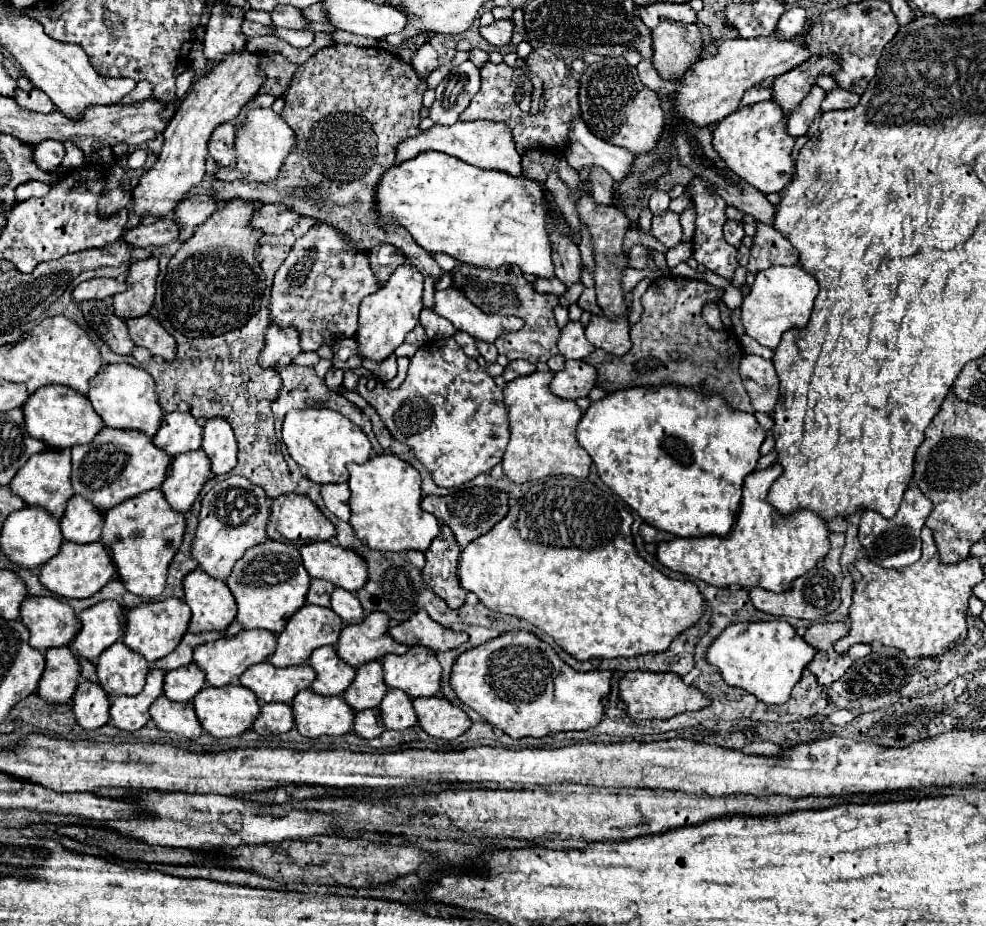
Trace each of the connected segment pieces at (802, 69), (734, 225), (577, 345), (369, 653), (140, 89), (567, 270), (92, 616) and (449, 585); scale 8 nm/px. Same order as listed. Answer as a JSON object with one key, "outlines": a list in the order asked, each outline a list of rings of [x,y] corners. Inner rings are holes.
{"outlines":[[[[811,57],[809,61],[801,63],[799,67],[791,69],[789,73],[779,75],[773,81],[773,85],[771,85],[773,97],[781,105],[783,113],[789,115],[789,111],[795,109],[801,103],[801,99],[809,93],[817,75],[829,75],[837,69],[839,69],[839,65],[835,65],[835,59],[831,61],[829,57]]],[[[727,221],[727,223],[725,223],[725,239],[727,239],[733,247],[739,249],[743,237],[745,237],[743,223],[739,223],[739,221]]],[[[569,321],[561,329],[559,337],[559,353],[565,359],[585,359],[595,347],[585,337],[585,327],[579,321]]],[[[369,613],[361,623],[347,625],[341,631],[337,653],[343,661],[359,667],[369,661],[381,661],[387,653],[405,655],[409,647],[389,637],[389,617],[385,613]]],[[[141,81],[133,89],[133,95],[129,93],[127,97],[123,97],[123,103],[137,103],[137,101],[145,101],[145,99],[153,99],[153,91],[151,91],[151,85],[147,81]]],[[[553,233],[553,265],[555,275],[569,287],[579,281],[581,275],[581,253],[573,241]]],[[[101,601],[85,609],[79,615],[81,631],[71,643],[75,653],[95,663],[107,647],[111,647],[123,637],[121,615],[123,607],[117,601]]],[[[441,523],[441,533],[425,551],[427,563],[423,567],[423,579],[429,589],[449,605],[449,609],[459,609],[467,597],[467,591],[457,579],[459,555],[461,547],[457,545],[453,531],[445,523]]]]}

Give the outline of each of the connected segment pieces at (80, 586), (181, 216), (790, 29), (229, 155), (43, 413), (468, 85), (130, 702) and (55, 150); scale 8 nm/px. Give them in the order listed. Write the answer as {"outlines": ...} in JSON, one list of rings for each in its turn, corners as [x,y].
{"outlines":[[[[65,541],[61,545],[61,551],[51,557],[39,573],[41,583],[55,595],[65,597],[65,599],[85,599],[101,591],[111,579],[115,577],[115,565],[113,559],[109,557],[105,545],[101,541],[87,543],[87,545],[77,545],[73,541]]],[[[189,195],[185,201],[181,201],[181,205],[177,205],[177,209],[173,211],[173,219],[181,227],[197,227],[213,215],[215,205],[217,203],[207,195]]],[[[793,7],[781,15],[775,35],[781,39],[793,39],[799,33],[803,33],[805,21],[807,21],[807,11],[803,7]]],[[[231,123],[219,125],[209,139],[209,155],[221,165],[221,167],[233,167],[235,163],[235,151],[233,151],[233,135],[235,127]]],[[[47,385],[37,389],[29,395],[27,403],[23,405],[23,413],[29,435],[41,439],[43,443],[55,449],[91,443],[91,439],[103,429],[103,421],[91,409],[89,399],[83,393],[77,393],[75,389],[69,389],[65,385]]],[[[471,61],[461,63],[453,71],[449,71],[447,77],[435,89],[431,119],[441,125],[455,125],[479,87],[481,87],[479,69]]],[[[151,669],[147,675],[145,689],[135,697],[115,697],[111,703],[111,723],[117,729],[137,731],[149,721],[149,705],[163,695],[165,671]]],[[[41,141],[41,145],[35,145],[33,153],[35,153],[35,161],[41,169],[55,171],[65,157],[65,147],[63,147],[63,143],[57,143],[57,141]]]]}

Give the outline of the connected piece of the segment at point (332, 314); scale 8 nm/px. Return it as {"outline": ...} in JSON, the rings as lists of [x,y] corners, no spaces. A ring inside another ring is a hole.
{"outline":[[[315,223],[307,235],[295,241],[289,257],[275,273],[271,289],[271,323],[277,323],[281,327],[295,327],[301,337],[301,349],[317,351],[323,343],[333,345],[339,337],[353,337],[357,333],[359,305],[363,297],[375,293],[377,289],[379,281],[369,267],[369,257],[363,251],[353,249],[353,245],[349,245],[349,239],[345,239],[345,235],[341,235],[337,229],[325,223]]]}

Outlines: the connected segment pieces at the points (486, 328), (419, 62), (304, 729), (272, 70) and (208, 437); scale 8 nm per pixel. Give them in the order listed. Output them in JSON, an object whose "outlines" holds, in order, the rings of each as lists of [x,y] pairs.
{"outlines":[[[[455,287],[435,293],[435,313],[449,319],[459,331],[465,331],[475,339],[487,343],[493,343],[497,337],[509,331],[519,331],[523,327],[523,321],[519,317],[483,313]]],[[[423,45],[417,55],[413,57],[413,69],[419,71],[419,73],[425,73],[425,71],[431,71],[431,69],[437,69],[439,67],[439,61],[437,61],[437,51],[433,49],[433,45]]],[[[313,689],[299,691],[291,703],[295,727],[303,737],[345,735],[353,729],[355,711],[343,697],[323,697]]],[[[259,53],[257,57],[261,59],[261,69],[267,73],[267,79],[265,79],[261,91],[281,97],[289,89],[289,83],[297,71],[297,65],[289,63],[279,53]]],[[[221,417],[207,419],[203,427],[203,445],[201,449],[211,459],[213,475],[229,473],[237,463],[237,441],[233,437],[233,429],[229,421]]]]}

